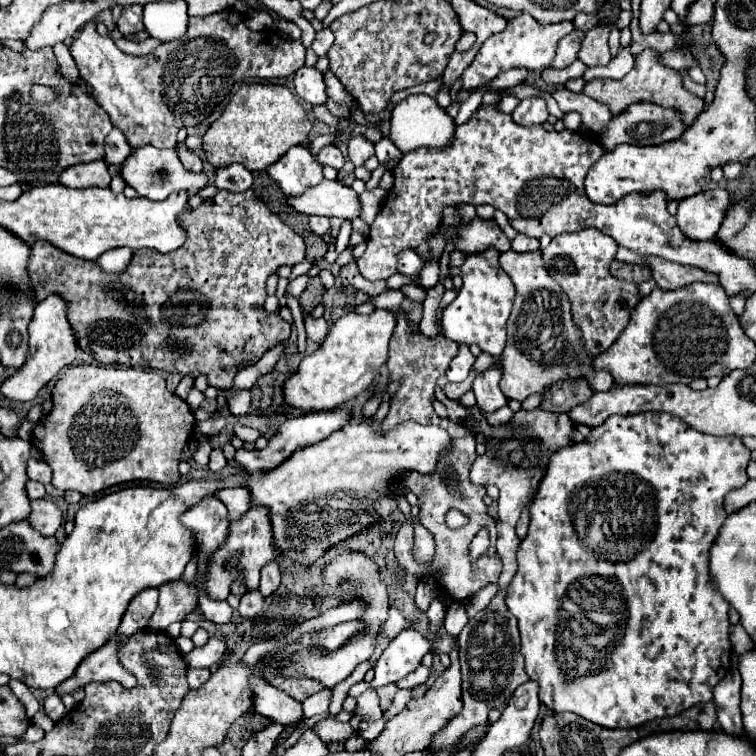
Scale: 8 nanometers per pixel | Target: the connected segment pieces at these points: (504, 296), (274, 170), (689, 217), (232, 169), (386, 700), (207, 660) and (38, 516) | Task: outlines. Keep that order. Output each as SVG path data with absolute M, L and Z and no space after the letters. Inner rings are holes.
M487 248L485 252L471 254L461 266L463 286L457 298L443 310L443 336L457 344L477 344L483 352L499 358L507 340L506 323L511 314L515 287L511 278L499 266L499 250ZM499 310L499 312L497 312ZM497 338L497 340L495 340Z
M295 146L275 164L267 168L267 174L281 186L285 196L301 196L305 190L325 180L323 166L315 162L307 146Z
M725 188L699 192L681 200L677 210L677 224L689 240L709 242L717 236L729 206L731 194Z
M231 164L215 170L217 188L225 188L231 192L245 192L247 188L251 188L251 184L253 184L253 176L243 164Z
M387 684L383 688L377 688L377 692L379 692L379 698L381 698L381 710L387 712L391 708L393 698L399 692L399 688L397 688L397 684Z
M211 638L203 648L193 648L185 660L189 666L212 666L221 662L223 655L227 652L224 641Z
M43 498L43 500L31 500L31 514L29 514L29 522L31 526L35 526L43 536L53 536L57 532L57 528L63 524L63 516L61 510L57 508L55 502Z

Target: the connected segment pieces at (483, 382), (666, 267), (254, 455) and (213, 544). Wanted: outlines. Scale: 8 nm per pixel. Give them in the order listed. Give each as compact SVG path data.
M495 364L491 370L483 372L483 376L479 376L479 380L475 380L475 384L473 384L477 406L483 412L495 412L495 410L507 406L507 402L509 402L507 396L499 388L499 378L501 378L501 368L499 368L499 364Z
M619 248L617 250L617 260L623 262L635 262L635 264L649 264L653 270L653 280L657 282L657 286L661 290L675 290L675 288L683 288L689 286L693 282L711 282L711 284L719 284L719 276L709 274L705 270L693 268L693 266L683 266L677 262L667 262L663 258L649 258L649 256L635 256L631 250Z
M329 410L329 412L307 412L301 414L297 418L291 418L287 422L283 422L279 426L279 434L273 436L269 440L269 446L265 450L237 450L235 454L235 462L247 472L247 474L255 474L255 472L269 472L267 468L277 468L279 464L283 464L297 448L305 448L309 444L321 442L325 438L329 438L335 430L343 428L345 422L349 420L349 412L345 410Z
M205 496L199 504L187 508L179 520L193 532L197 554L205 556L207 560L229 536L231 520L227 506L223 506L223 502L213 496Z

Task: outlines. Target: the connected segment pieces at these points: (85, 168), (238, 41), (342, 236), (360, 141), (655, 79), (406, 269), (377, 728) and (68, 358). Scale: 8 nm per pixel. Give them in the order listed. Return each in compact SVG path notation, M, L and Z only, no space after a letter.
M97 160L91 164L75 164L67 168L67 172L59 174L59 184L69 188L91 188L91 186L107 188L109 182L111 174L105 160Z
M227 8L227 10L215 12L215 14L209 14L209 16L189 18L189 28L187 28L187 34L185 34L183 38L179 38L179 40L175 40L175 42L159 44L149 56L129 56L129 54L121 52L109 36L99 36L99 34L95 32L95 22L83 26L83 30L79 32L79 36L75 38L75 42L71 44L69 50L71 50L71 54L73 54L73 58L75 58L77 66L79 66L81 78L87 80L87 84L93 88L93 98L97 100L97 104L105 108L105 112L111 116L113 126L117 126L117 128L127 136L127 142L129 142L131 146L135 146L135 148L141 148L141 146L147 146L147 144L153 144L155 148L175 148L175 144L177 144L177 130L179 130L179 128L187 128L187 126L195 126L195 124L199 124L201 120L205 120L205 118L215 110L215 106L229 94L229 90L231 90L231 86L233 86L235 82L241 82L241 80L245 80L245 78L255 78L255 76L257 76L257 78L283 78L283 76L295 74L299 68L305 66L305 52L307 52L307 48L303 46L301 40L293 40L293 38L283 36L283 34L279 34L279 32L253 32L253 30L249 30L247 24L245 24L245 16L239 14L239 12L235 12L233 8L231 8L231 10Z
M345 220L345 222L341 224L341 228L339 228L339 234L337 234L337 242L335 242L337 252L343 252L343 250L349 246L351 232L353 232L353 224L351 224L351 220Z
M357 134L349 140L349 158L355 166L361 166L367 158L371 158L375 154L373 150L373 142L365 136L365 134Z
M647 48L643 50L641 54L637 54L635 58L635 66L633 70L623 78L623 80L611 80L611 78L597 78L597 80L591 80L587 84L587 88L583 90L587 96L595 98L597 102L603 102L611 108L613 114L619 114L623 108L627 108L631 102L635 100L653 100L655 104L661 104L661 106L673 106L677 108L681 114L683 114L683 122L691 124L705 108L703 100L695 98L695 96L689 96L689 92L683 88L683 78L677 70L665 66L661 62L661 56L657 50L653 48Z
M407 248L407 250L399 252L399 256L397 256L397 272L407 276L415 286L419 286L419 274L421 274L423 266L425 266L423 256L413 248Z
M381 718L381 720L377 720L377 722L361 722L361 724L359 724L359 734L361 734L365 740L375 740L375 738L381 734L385 722L387 722L385 718Z
M51 294L35 306L33 320L29 324L29 348L31 348L31 354L27 362L23 364L23 368L19 368L11 378L7 378L1 384L1 394L13 402L33 400L37 392L51 378L55 378L61 368L69 366L75 360L75 354L77 354L75 330L71 328L71 322L67 318L67 302L59 294Z

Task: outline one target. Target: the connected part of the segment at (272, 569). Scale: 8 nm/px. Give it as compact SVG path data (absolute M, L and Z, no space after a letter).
M269 562L263 566L261 570L261 584L259 584L259 592L263 596L269 596L277 590L281 582L281 572L279 572L279 564L277 562Z

